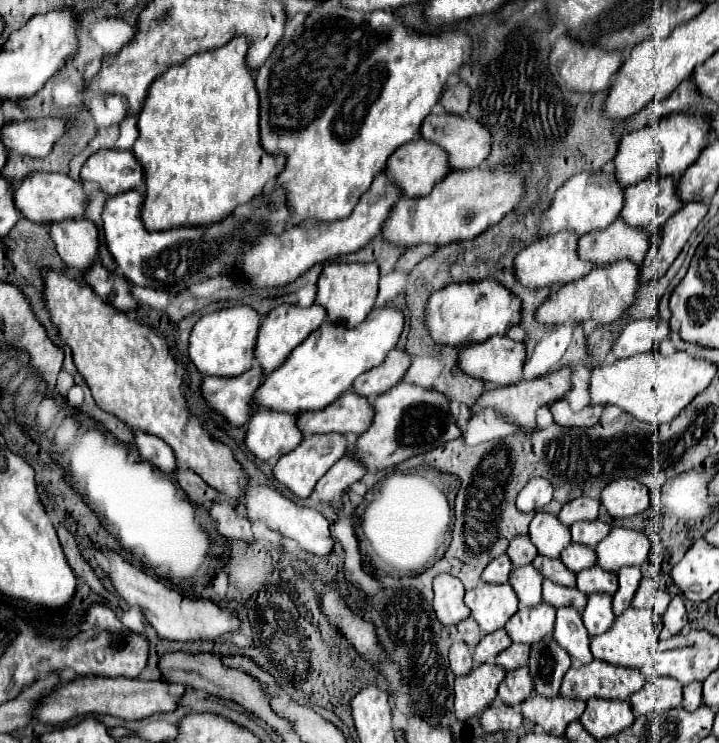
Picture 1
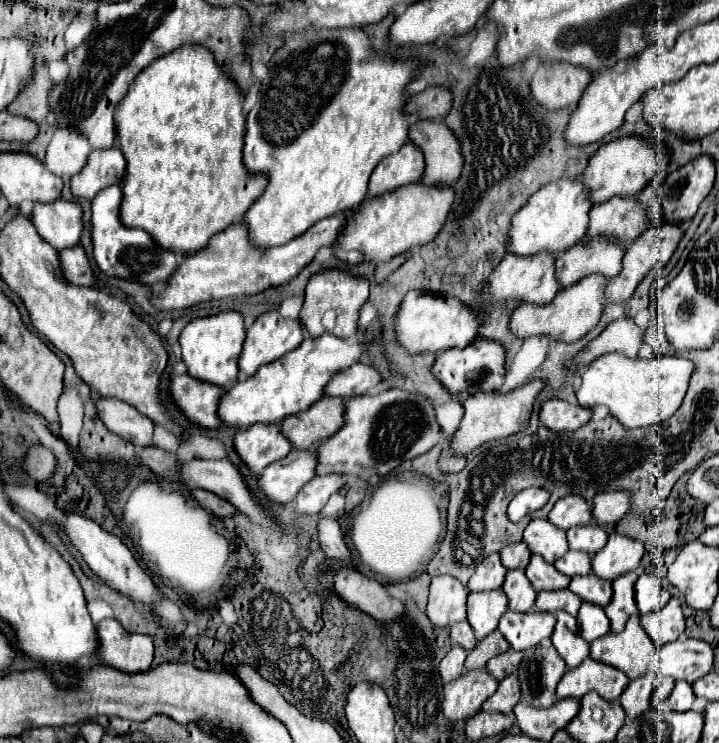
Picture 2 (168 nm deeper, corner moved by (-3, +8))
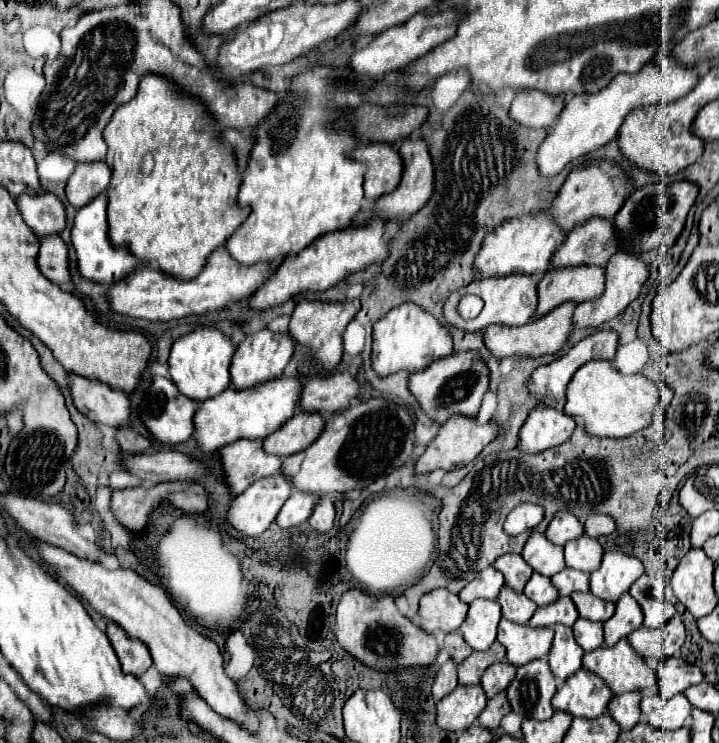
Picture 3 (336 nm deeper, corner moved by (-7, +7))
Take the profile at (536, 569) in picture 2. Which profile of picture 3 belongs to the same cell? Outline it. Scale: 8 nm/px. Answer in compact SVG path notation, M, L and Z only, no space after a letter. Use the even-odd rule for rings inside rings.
M532 574L532 578L528 580L524 594L534 600L538 606L548 606L552 602L558 600L558 592L556 588L550 584L550 578L542 578L542 574Z

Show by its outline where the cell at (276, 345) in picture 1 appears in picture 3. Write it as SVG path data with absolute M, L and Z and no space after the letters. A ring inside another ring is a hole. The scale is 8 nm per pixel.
M262 328L260 332L248 336L234 352L232 356L232 366L230 366L230 374L232 374L232 386L234 388L252 388L258 384L264 384L272 378L282 376L282 370L286 368L286 364L290 362L294 352L294 340L288 334L276 334L270 332L268 328Z

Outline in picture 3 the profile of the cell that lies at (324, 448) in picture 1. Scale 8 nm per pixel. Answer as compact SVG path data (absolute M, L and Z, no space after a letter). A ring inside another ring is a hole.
M284 476L262 478L230 502L226 522L244 536L260 536L274 522L280 506L290 496L292 484Z

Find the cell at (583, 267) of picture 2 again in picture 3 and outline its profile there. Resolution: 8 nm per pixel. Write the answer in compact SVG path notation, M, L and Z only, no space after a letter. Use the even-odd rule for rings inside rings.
M576 266L548 270L538 284L538 306L534 318L540 318L564 302L586 302L600 298L604 290L604 268Z

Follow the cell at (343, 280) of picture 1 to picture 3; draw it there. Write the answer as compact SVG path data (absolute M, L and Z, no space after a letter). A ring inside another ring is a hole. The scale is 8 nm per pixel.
M300 300L292 312L290 318L290 326L288 326L288 334L292 336L292 340L306 348L312 362L322 366L326 372L332 372L342 358L342 332L346 330L348 322L356 316L356 312L360 310L360 300L352 300L352 302L308 302L308 300Z

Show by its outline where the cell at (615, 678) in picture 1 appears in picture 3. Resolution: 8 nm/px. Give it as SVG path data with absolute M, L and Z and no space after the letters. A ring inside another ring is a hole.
M578 670L564 682L562 688L552 698L552 708L568 712L574 718L594 720L606 712L606 706L612 698L612 692L598 676L592 676L586 670Z

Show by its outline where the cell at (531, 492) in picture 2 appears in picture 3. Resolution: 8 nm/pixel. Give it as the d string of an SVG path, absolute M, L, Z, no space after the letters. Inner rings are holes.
M536 504L516 506L504 522L504 532L508 536L518 536L522 532L532 532L542 522L542 518L544 518L542 506L536 506Z

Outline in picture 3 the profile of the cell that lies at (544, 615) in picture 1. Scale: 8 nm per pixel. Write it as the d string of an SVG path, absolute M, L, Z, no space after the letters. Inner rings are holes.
M502 620L498 626L498 642L506 648L506 660L516 668L524 662L544 658L550 650L552 634L552 628L518 626L508 620Z

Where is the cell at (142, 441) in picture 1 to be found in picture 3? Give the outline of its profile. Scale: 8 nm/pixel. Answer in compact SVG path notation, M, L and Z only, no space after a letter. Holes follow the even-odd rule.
M68 374L68 388L74 406L90 420L112 428L130 422L130 402L122 390L114 390L104 382Z

